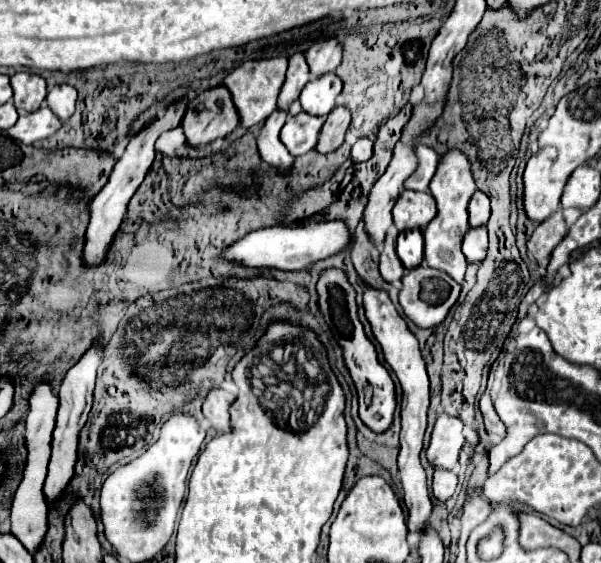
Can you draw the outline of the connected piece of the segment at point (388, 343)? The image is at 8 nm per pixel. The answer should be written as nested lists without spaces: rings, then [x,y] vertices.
[[[364,285],[364,309],[366,319],[372,325],[372,333],[376,341],[382,347],[386,363],[396,373],[400,387],[402,387],[402,431],[400,431],[400,455],[398,455],[398,469],[400,469],[400,481],[404,491],[404,503],[408,507],[408,527],[414,535],[422,537],[428,527],[428,515],[432,511],[430,495],[426,489],[426,473],[420,465],[420,451],[422,451],[422,437],[426,431],[426,411],[430,403],[430,383],[426,375],[426,363],[418,349],[418,339],[410,333],[406,321],[398,315],[394,303],[390,301],[388,293],[372,289]]]

